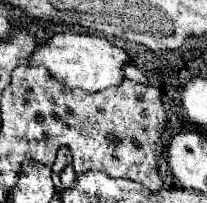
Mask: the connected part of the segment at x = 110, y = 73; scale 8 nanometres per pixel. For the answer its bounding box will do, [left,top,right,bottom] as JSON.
[30,33,132,93]

